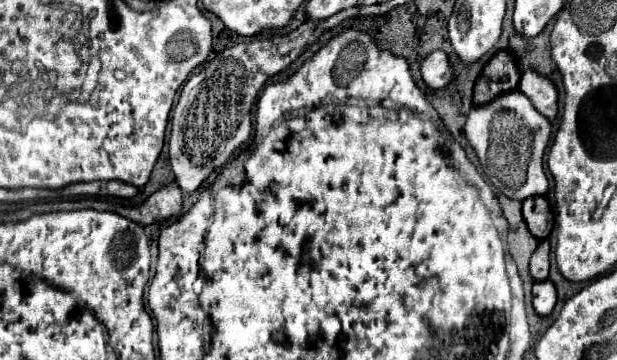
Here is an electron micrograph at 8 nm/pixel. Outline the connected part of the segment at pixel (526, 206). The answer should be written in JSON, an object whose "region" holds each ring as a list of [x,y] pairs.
{"region":[[[531,196],[529,200],[523,200],[523,218],[531,234],[539,240],[545,240],[555,224],[555,216],[547,196]]]}

